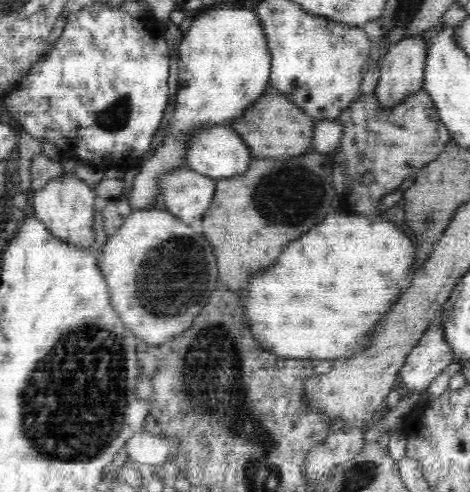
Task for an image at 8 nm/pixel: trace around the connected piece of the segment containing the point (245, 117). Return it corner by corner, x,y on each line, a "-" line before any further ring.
270,84
249,110
230,122
232,130
243,137
252,155
258,159
298,157
313,152
311,138
315,124
316,120
296,103
290,102
280,91
274,90

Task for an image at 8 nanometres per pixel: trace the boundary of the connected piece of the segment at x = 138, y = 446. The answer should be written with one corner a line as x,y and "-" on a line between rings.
144,430
125,444
128,458
141,465
161,465
173,452
172,444
163,436

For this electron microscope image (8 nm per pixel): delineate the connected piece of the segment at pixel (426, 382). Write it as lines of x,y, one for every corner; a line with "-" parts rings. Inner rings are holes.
432,324
418,346
410,351
405,365
401,368
398,382
402,382
407,392
426,392
432,381
453,361
453,352
444,341
441,324

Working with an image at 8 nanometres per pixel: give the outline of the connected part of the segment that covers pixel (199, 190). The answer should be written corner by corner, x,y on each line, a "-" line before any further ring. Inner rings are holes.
189,168
166,174
160,180
164,206
181,221
190,224
190,220
202,216
208,210
216,184
217,179

